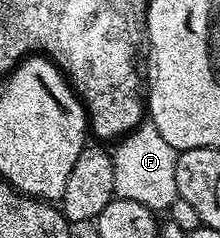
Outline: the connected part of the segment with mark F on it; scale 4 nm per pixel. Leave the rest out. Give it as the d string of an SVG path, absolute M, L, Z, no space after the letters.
M142 122L134 131L123 137L113 151L114 162L114 194L122 200L141 202L144 206L155 212L162 212L171 209L176 199L179 199L180 189L177 186L180 162L177 149L174 149L157 128L150 122Z

